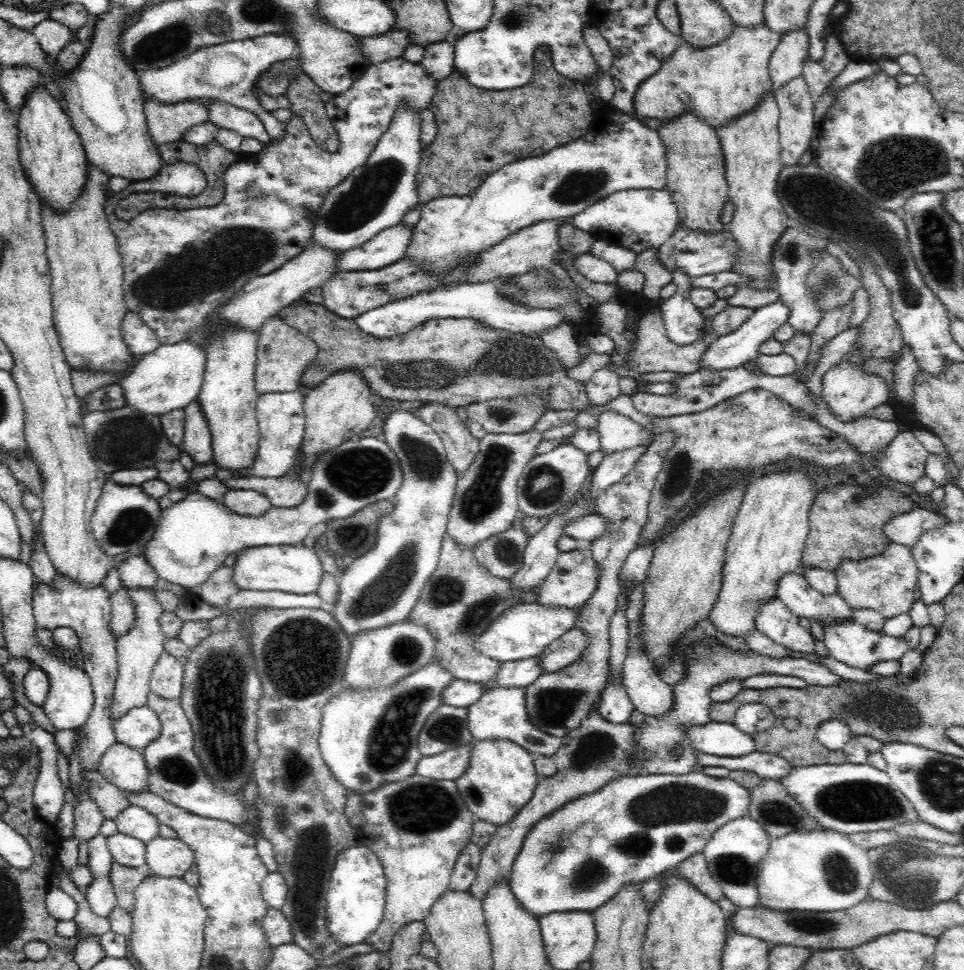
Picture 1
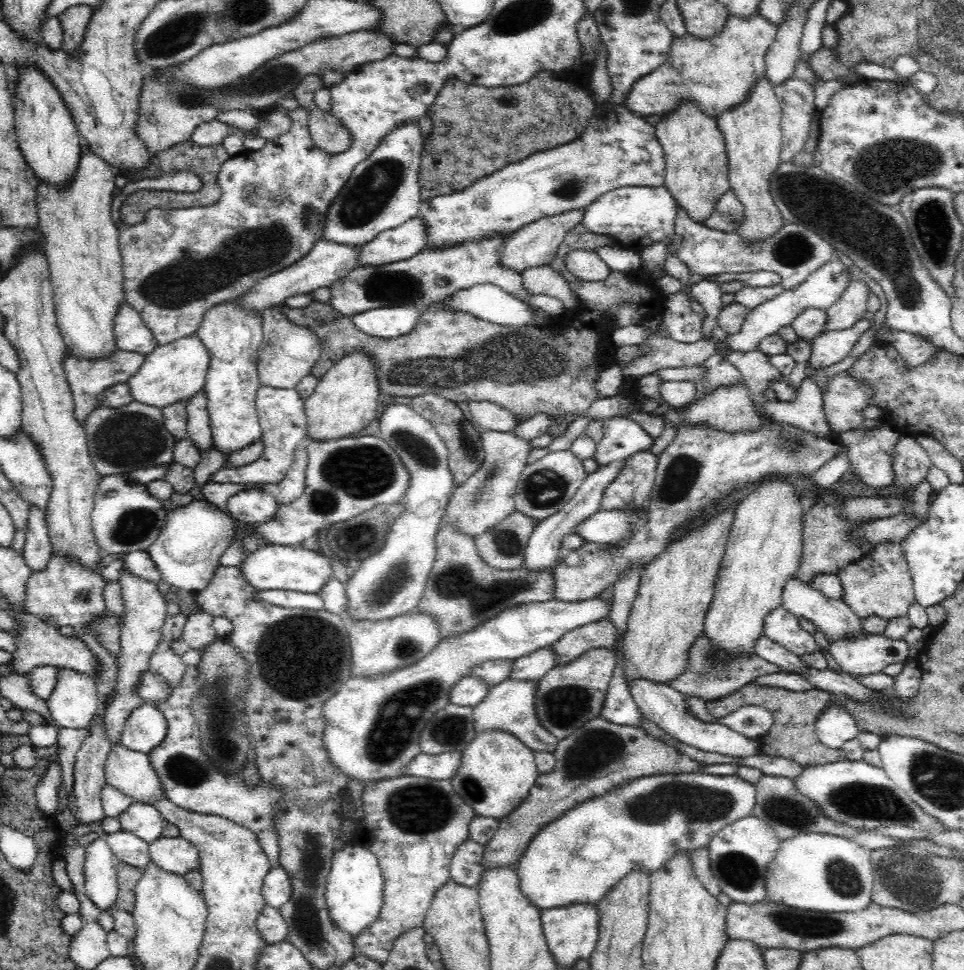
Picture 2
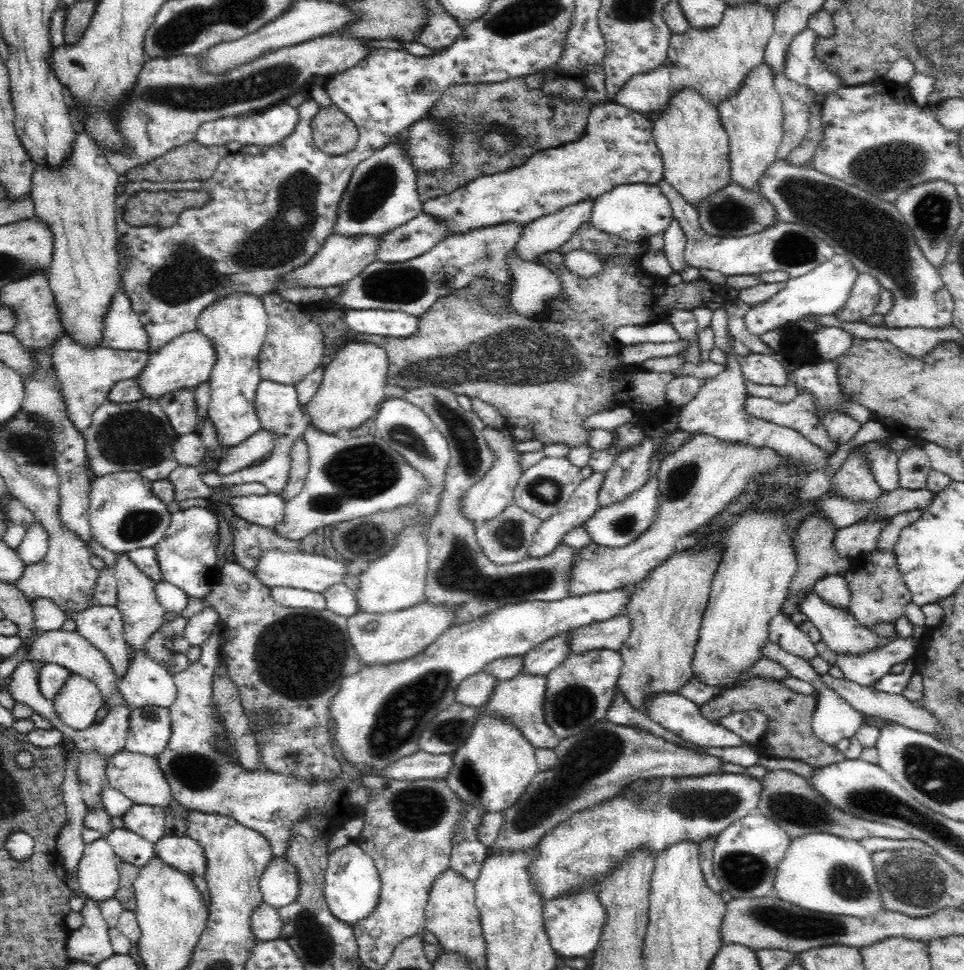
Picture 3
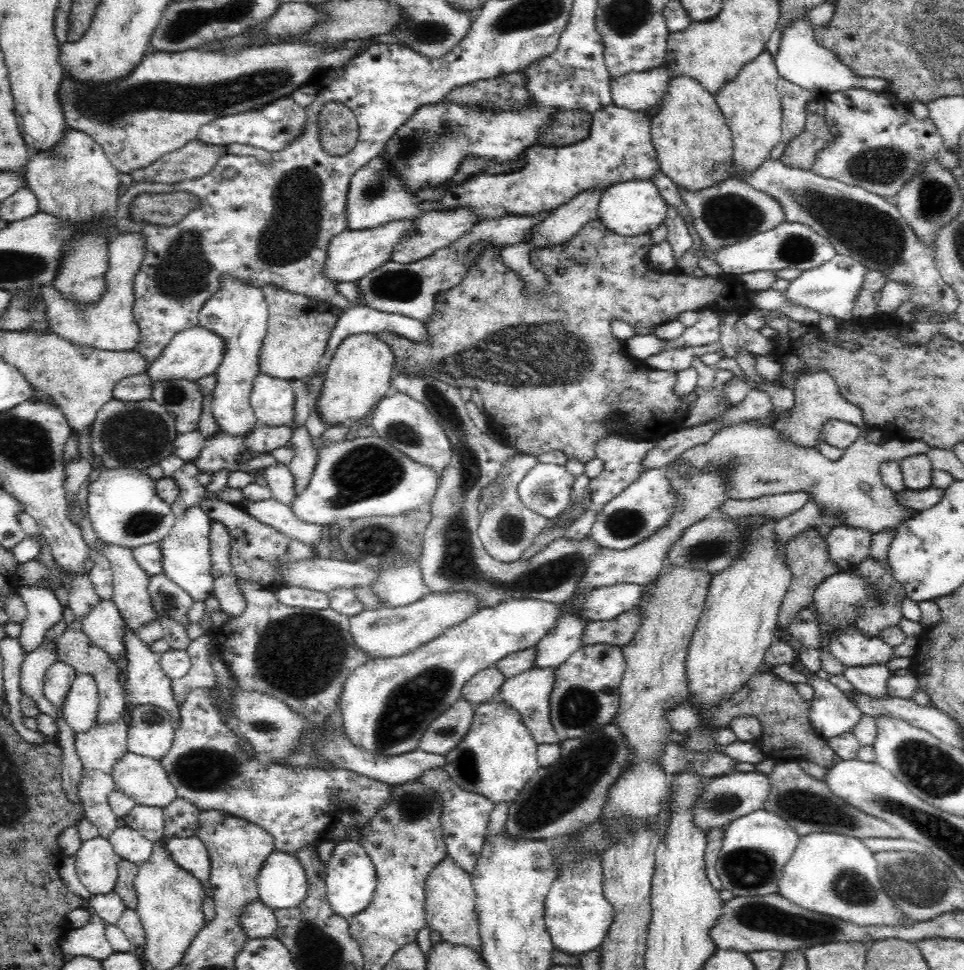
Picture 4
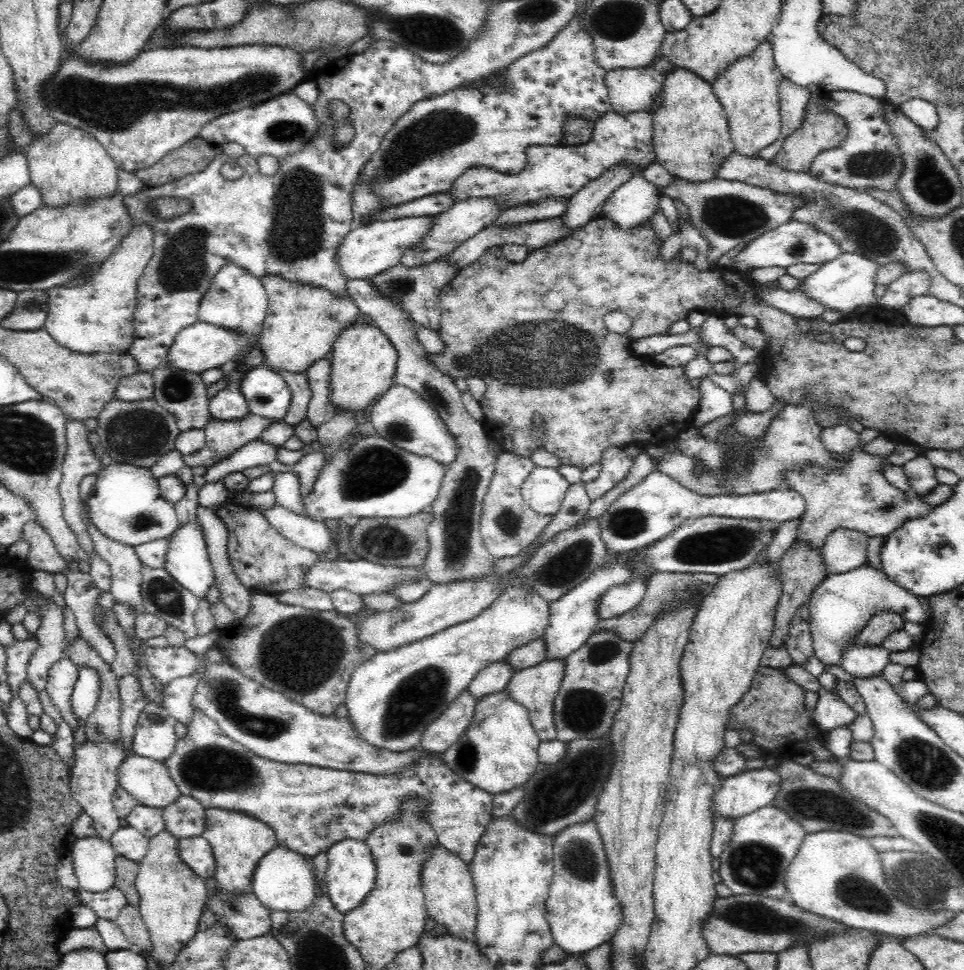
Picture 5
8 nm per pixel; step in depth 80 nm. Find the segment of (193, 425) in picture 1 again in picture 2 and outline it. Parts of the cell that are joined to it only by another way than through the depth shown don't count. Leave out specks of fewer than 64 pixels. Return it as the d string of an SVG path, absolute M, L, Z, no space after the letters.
M202 389L189 398L187 406L187 436L202 451L213 446L207 404L208 397L205 390Z

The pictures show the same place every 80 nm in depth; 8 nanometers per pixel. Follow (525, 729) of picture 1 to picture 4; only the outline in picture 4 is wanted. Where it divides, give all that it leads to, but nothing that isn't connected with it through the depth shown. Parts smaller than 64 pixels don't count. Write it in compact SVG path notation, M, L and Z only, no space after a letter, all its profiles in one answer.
M533 667L517 676L508 678L500 687L497 698L516 709L523 719L523 723L530 731L532 738L539 744L559 743L556 729L551 723L550 698L556 684L556 670L558 667L538 668Z

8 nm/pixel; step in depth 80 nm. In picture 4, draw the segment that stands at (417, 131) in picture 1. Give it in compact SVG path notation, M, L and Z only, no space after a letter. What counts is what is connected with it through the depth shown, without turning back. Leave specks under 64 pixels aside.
M383 156L372 158L352 177L346 207L349 230L376 229L376 226L386 222L412 219L420 215L418 202L399 184L395 176L391 176L388 162Z

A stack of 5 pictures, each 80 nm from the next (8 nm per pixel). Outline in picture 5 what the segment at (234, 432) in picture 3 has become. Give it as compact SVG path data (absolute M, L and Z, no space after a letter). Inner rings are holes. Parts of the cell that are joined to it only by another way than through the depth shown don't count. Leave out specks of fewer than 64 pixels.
M237 264L222 266L210 280L208 291L200 300L197 320L223 326L226 330L243 330L245 334L261 334L269 299L263 283L255 274ZM225 369L225 375L229 374L231 385L219 390L209 400L209 411L213 418L220 420L232 420L232 418L242 418L244 414L248 414L248 405L245 398L240 392L240 378L243 374L232 373L231 369Z

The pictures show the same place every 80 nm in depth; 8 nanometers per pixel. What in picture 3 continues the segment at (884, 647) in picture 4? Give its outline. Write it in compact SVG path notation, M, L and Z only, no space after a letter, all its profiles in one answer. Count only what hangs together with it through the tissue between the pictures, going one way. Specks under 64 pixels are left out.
M815 591L808 593L799 604L799 611L803 612L818 627L822 634L822 641L828 645L828 648L838 656L860 656L872 650L880 650L885 644L889 643L888 638L882 638L876 635L874 631L865 629L856 621L850 611L842 608L834 608L825 603Z

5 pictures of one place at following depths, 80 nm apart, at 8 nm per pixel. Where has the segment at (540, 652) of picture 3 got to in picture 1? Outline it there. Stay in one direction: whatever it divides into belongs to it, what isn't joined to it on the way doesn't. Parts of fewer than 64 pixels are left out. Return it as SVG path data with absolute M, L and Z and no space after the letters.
M542 654L538 655L536 659L529 661L516 660L514 662L502 663L500 674L490 682L483 686L485 691L492 690L494 686L523 686L526 688L533 684L545 674L544 665L542 665Z

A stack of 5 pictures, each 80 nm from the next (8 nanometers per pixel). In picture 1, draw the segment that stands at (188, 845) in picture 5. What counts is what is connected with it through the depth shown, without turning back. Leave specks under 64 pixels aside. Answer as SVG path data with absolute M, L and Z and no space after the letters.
M158 836L145 849L147 873L162 878L180 878L195 863L194 851L178 838Z

